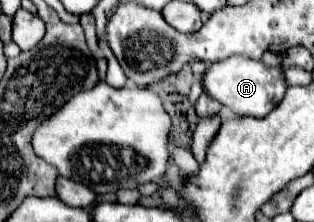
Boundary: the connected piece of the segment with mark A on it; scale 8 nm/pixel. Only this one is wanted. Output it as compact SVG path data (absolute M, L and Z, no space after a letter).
M228 57L224 61L214 63L206 75L204 75L204 87L206 91L220 101L222 105L230 107L238 115L250 115L250 117L264 117L280 103L280 99L286 93L286 79L282 75L282 67L268 67L264 61L254 61L248 57Z

